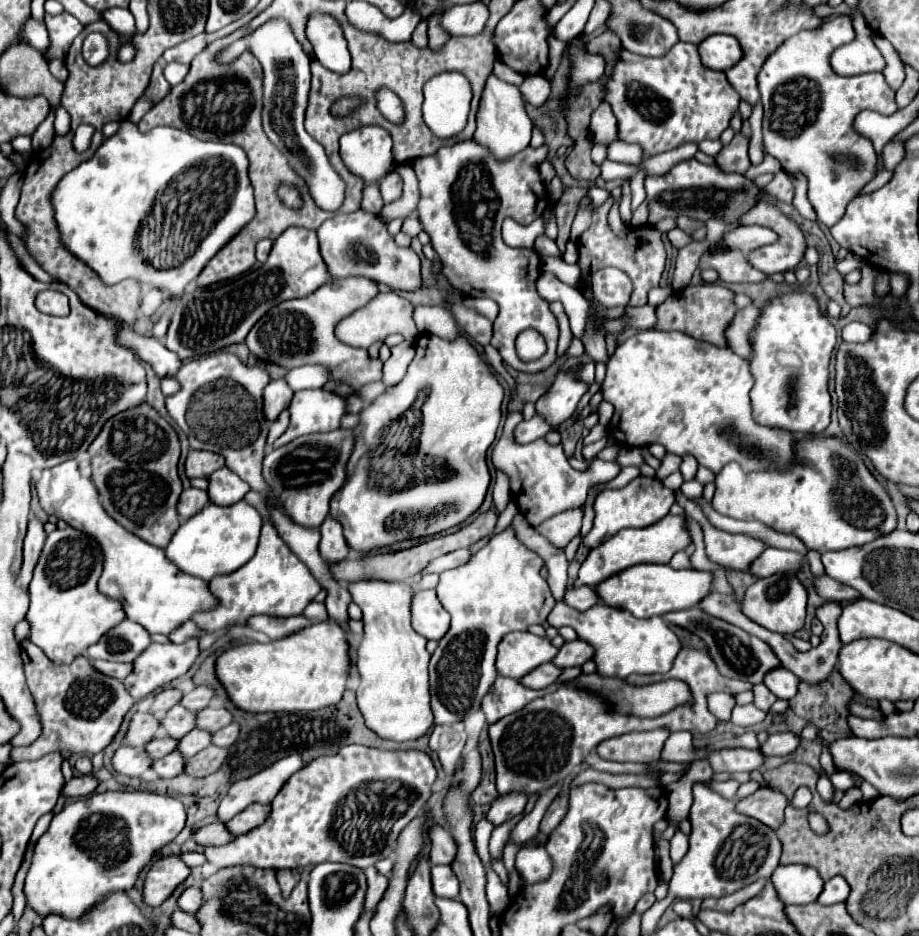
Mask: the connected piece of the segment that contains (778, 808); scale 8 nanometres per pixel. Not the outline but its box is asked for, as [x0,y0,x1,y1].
[737,789,787,829]

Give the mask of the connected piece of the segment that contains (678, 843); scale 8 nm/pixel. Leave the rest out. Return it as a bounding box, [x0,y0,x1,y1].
[671,831,689,863]

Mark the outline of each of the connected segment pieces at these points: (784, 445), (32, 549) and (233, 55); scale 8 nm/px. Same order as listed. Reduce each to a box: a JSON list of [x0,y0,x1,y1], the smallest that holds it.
[[601,331,793,473],[17,517,45,587],[219,19,345,211]]

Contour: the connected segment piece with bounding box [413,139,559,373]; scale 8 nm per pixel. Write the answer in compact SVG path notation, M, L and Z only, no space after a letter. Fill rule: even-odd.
M475 139L459 141L449 147L441 147L437 153L415 159L413 169L419 179L419 189L421 189L421 199L419 199L419 219L423 223L423 229L431 235L431 243L437 251L437 255L443 261L443 275L447 281L459 289L467 297L489 297L495 299L499 305L499 317L493 323L493 339L491 345L499 351L503 361L511 365L517 371L527 371L527 373L539 373L545 371L555 359L557 359L557 319L549 311L549 303L537 295L535 281L541 275L541 261L539 255L529 251L529 249L513 249L507 247L501 239L501 223L503 219L511 217L521 225L531 225L537 217L541 217L543 209L549 205L549 193L541 181L539 175L539 165L549 157L549 147L525 147L523 151L515 153L509 159L497 161L489 149ZM525 329L535 329L543 335L549 359L537 359L523 363L517 357L515 351L515 339L521 331Z

